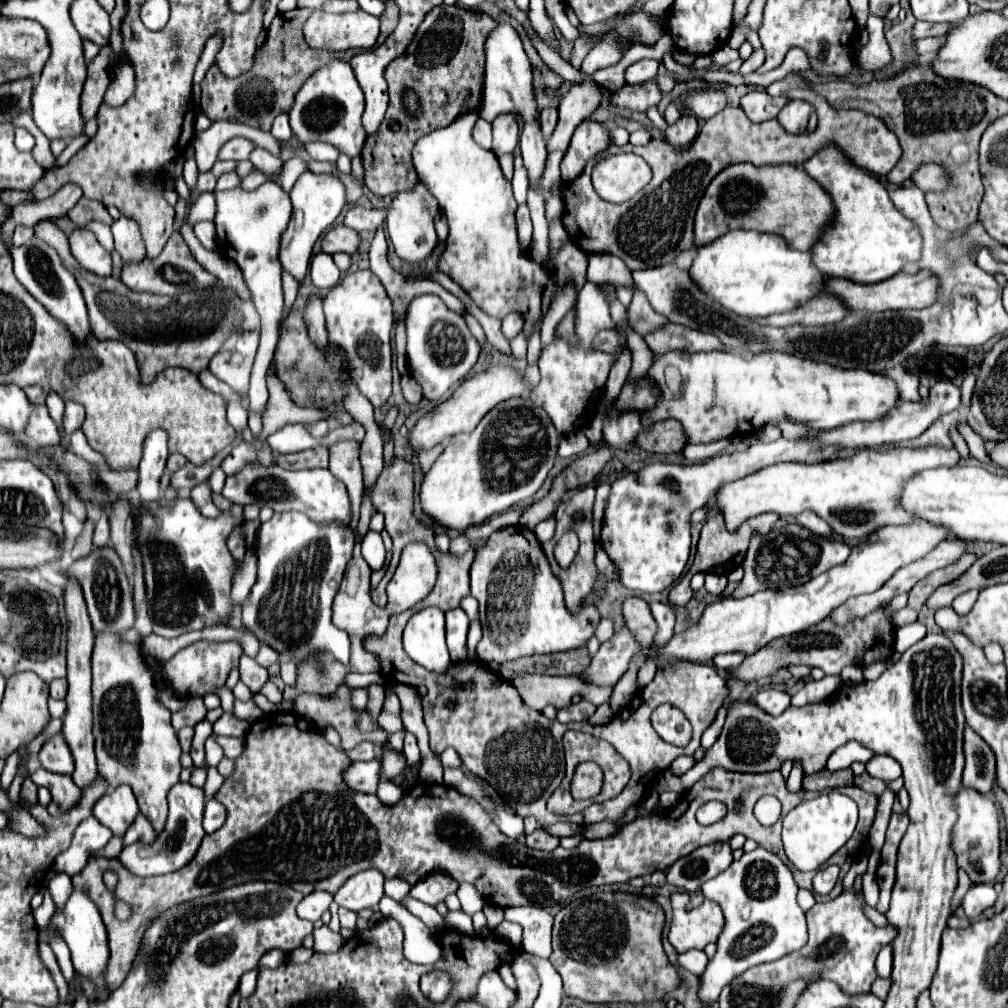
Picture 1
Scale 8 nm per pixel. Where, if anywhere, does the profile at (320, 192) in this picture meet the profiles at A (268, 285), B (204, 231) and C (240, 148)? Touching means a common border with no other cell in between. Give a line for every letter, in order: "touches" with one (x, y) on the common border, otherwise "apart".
A: touches (284, 231)
B: apart
C: apart

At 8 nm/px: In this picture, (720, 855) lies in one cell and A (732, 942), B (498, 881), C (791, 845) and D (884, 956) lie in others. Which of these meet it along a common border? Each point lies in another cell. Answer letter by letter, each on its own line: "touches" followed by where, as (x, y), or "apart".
A: touches (717, 875)
B: touches (695, 849)
C: apart
D: apart

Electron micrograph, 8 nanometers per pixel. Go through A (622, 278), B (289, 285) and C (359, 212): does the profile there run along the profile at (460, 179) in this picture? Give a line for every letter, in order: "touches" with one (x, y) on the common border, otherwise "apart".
A: touches (586, 268)
B: apart
C: apart

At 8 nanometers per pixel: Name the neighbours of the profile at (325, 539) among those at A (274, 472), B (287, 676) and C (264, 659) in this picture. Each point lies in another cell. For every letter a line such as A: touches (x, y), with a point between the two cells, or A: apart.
A: touches (312, 518)
B: touches (292, 661)
C: touches (272, 649)

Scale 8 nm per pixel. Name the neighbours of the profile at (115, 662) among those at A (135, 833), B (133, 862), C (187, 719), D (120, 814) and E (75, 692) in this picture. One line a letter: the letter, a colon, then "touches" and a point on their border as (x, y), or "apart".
A: touches (148, 820)
B: touches (167, 807)
C: touches (171, 723)
D: touches (131, 790)
E: touches (91, 706)

